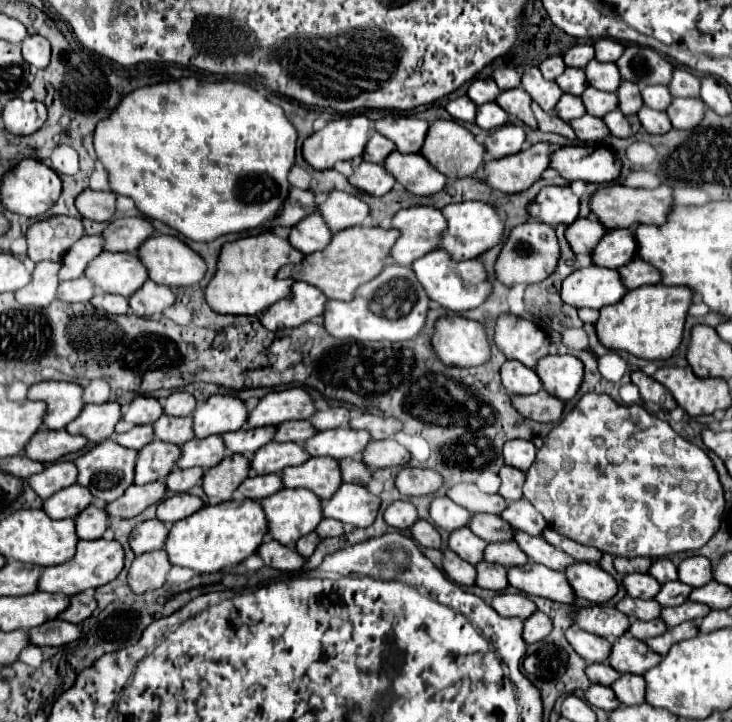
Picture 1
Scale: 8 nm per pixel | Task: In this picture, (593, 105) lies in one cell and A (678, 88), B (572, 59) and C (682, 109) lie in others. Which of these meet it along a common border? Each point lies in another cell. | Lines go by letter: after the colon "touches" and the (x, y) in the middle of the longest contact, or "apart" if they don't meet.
A: apart
B: apart
C: apart

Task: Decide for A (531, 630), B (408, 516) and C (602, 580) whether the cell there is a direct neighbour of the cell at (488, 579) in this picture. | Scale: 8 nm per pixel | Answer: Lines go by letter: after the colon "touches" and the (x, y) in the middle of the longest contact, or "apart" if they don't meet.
A: apart
B: apart
C: apart

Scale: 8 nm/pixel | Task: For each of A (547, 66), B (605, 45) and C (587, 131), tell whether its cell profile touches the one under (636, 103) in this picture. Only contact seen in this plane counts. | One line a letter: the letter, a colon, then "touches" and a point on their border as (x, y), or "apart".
A: apart
B: apart
C: apart

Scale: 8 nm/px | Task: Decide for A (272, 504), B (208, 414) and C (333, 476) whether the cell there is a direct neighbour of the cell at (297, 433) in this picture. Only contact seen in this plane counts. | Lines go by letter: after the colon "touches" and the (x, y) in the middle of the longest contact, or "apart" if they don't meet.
A: apart
B: apart
C: apart

